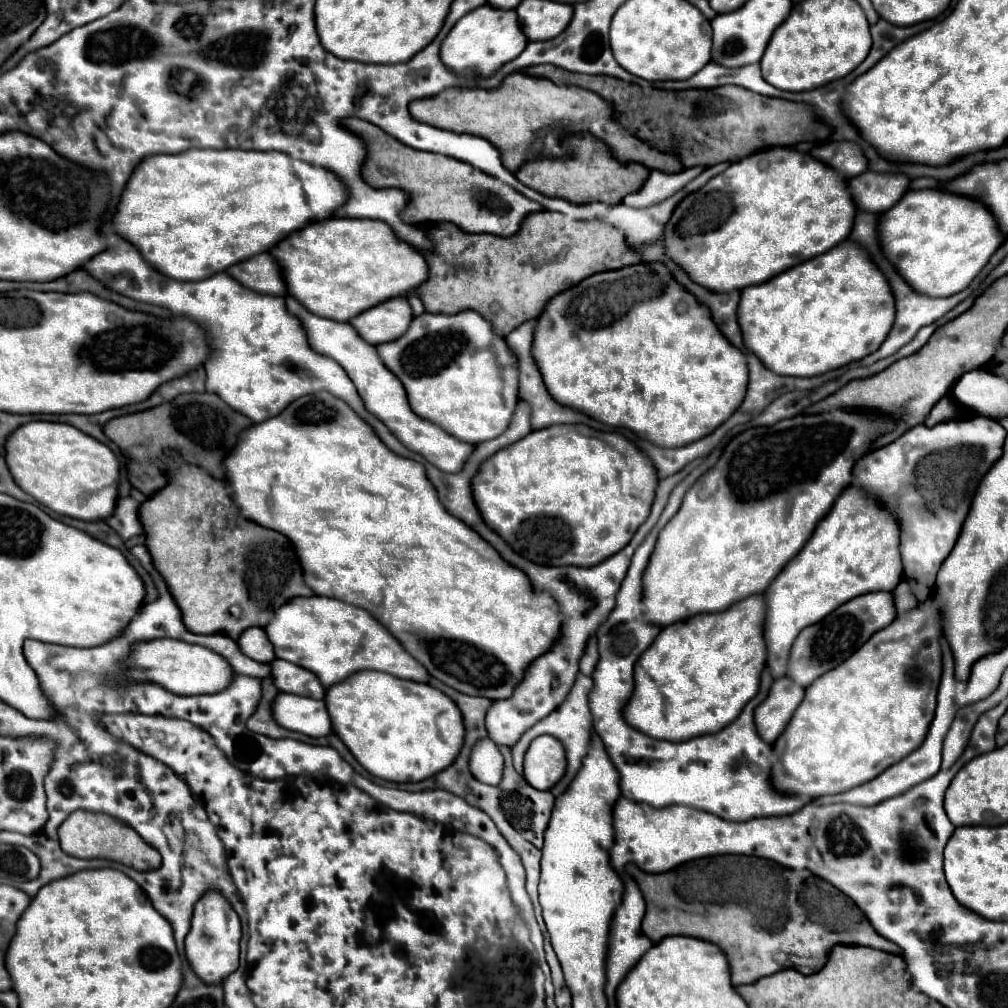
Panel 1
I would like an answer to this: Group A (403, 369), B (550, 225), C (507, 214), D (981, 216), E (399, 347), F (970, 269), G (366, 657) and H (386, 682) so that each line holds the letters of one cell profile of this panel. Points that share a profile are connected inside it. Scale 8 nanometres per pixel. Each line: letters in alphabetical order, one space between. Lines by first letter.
A E
B
C
D F
G
H

